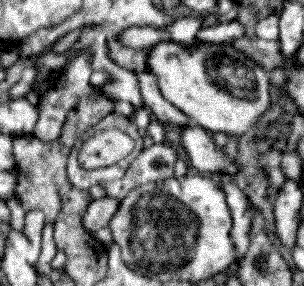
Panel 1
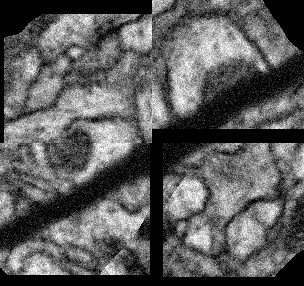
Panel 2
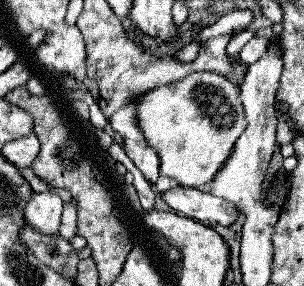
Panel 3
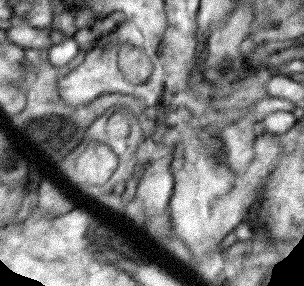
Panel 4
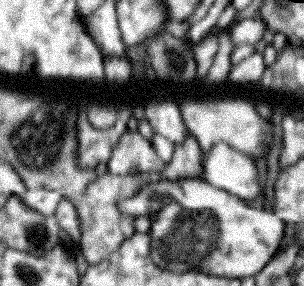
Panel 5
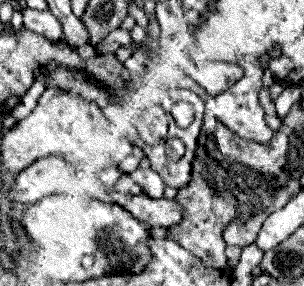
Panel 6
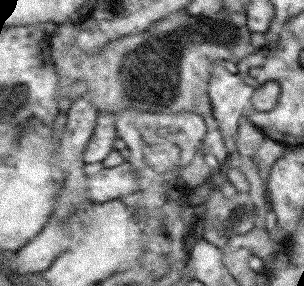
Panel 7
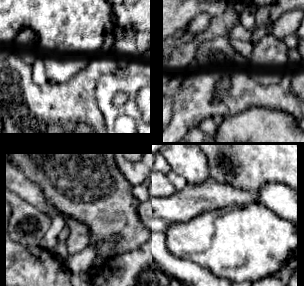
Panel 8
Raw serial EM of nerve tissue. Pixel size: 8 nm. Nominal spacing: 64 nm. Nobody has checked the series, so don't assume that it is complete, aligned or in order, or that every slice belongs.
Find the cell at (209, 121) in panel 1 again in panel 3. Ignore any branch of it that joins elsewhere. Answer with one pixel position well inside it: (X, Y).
(200, 115)

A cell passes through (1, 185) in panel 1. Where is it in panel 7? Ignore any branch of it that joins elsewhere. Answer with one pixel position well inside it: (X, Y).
(206, 3)

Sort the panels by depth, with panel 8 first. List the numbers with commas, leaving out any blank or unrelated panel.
8, 7, 6, 5, 4, 3, 2, 1

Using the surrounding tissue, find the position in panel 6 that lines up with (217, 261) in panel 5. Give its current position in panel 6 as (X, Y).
(94, 270)

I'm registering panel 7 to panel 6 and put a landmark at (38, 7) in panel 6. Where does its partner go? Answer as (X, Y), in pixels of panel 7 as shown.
(221, 274)

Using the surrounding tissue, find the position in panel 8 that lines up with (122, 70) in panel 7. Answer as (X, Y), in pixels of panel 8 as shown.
(86, 200)

